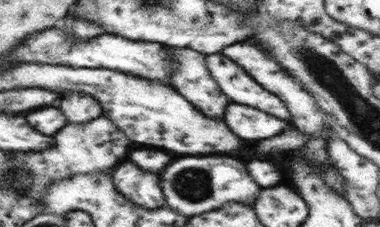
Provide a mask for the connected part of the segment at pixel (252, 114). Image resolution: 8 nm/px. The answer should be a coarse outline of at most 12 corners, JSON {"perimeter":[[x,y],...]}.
{"perimeter":[[232,101],[224,121],[240,139],[268,139],[288,125]]}

